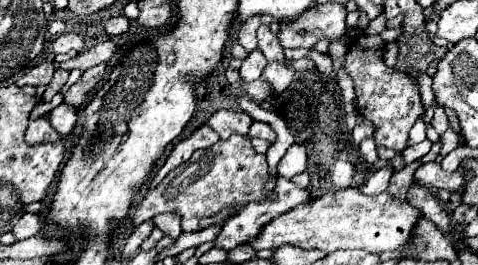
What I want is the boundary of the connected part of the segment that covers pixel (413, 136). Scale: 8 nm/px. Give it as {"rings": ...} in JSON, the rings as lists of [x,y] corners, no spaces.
{"rings":[[[422,114],[415,122],[412,129],[409,132],[408,144],[413,145],[420,143],[421,140],[424,139],[425,132],[426,132],[426,127],[424,124],[424,114]]]}

